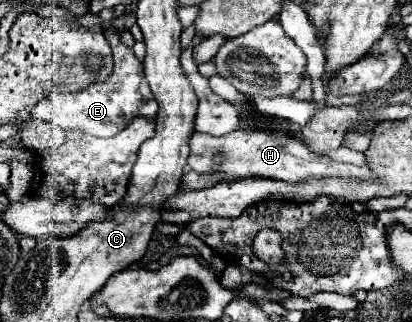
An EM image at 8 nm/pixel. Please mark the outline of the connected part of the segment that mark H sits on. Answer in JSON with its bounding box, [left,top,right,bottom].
[187,131,371,183]

